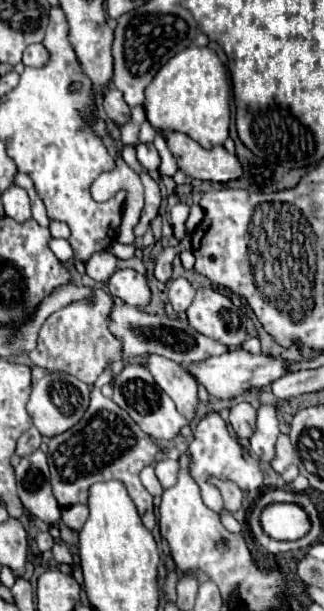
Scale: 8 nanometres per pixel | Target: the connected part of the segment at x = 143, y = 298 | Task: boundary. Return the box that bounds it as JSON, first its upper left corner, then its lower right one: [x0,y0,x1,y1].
[107,269,151,307]

